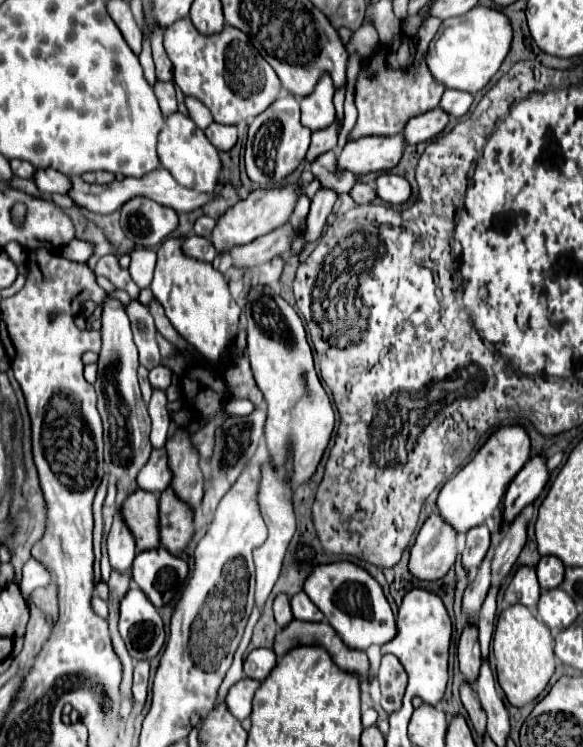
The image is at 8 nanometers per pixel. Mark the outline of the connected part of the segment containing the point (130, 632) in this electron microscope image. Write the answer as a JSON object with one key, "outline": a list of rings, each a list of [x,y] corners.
{"outline":[[[137,586],[121,600],[119,632],[135,660],[153,660],[165,644],[163,620],[157,608]]]}

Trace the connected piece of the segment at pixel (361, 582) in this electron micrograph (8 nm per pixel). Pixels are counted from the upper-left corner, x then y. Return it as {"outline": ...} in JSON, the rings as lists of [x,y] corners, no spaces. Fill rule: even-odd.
{"outline":[[[343,560],[343,562],[321,564],[307,578],[307,584],[303,586],[303,590],[313,600],[313,604],[325,614],[325,620],[335,628],[337,636],[353,650],[367,650],[373,644],[383,646],[397,636],[395,614],[383,594],[381,584],[365,568],[353,562]],[[367,602],[371,604],[371,612],[375,614],[373,622],[361,616],[361,610],[367,610]]]}

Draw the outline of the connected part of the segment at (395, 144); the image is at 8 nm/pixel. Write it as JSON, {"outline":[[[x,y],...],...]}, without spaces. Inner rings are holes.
{"outline":[[[363,136],[357,140],[347,140],[337,156],[339,172],[353,172],[363,176],[367,172],[387,172],[391,170],[403,154],[403,136]]]}

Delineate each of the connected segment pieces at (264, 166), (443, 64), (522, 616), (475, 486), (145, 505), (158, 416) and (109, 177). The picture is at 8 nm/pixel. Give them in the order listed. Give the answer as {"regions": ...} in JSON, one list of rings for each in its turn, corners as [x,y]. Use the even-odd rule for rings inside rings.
{"regions":[[[[281,92],[277,100],[261,112],[249,126],[245,144],[245,170],[247,176],[263,188],[281,184],[305,158],[311,140],[311,130],[299,122],[299,100],[291,92]]],[[[475,6],[471,12],[463,16],[455,16],[451,20],[443,20],[437,36],[431,40],[427,50],[427,68],[435,82],[443,84],[445,88],[463,90],[469,94],[479,92],[499,70],[503,58],[511,46],[511,24],[505,14]]],[[[523,604],[509,606],[501,612],[493,634],[493,656],[499,686],[507,700],[517,708],[533,702],[545,690],[555,672],[553,636],[549,628],[529,612],[529,608],[523,608]]],[[[521,426],[499,428],[493,438],[475,454],[475,458],[461,468],[439,492],[437,510],[443,522],[447,522],[457,534],[467,534],[471,528],[489,522],[499,510],[503,492],[513,476],[529,460],[529,438]]],[[[147,490],[133,492],[131,500],[123,504],[123,516],[127,520],[127,526],[131,528],[137,548],[139,550],[155,550],[159,548],[159,496]]],[[[153,388],[153,398],[149,402],[149,416],[151,416],[151,444],[153,448],[163,448],[165,440],[167,440],[167,432],[169,432],[169,410],[167,410],[167,396],[163,390]]],[[[89,172],[89,174],[83,174],[83,180],[89,184],[111,184],[115,180],[115,174],[111,174],[111,172]]]]}

